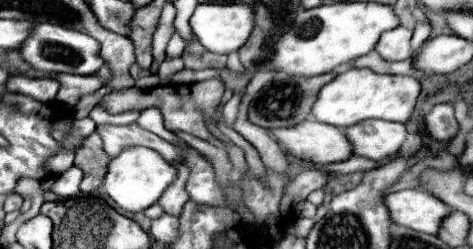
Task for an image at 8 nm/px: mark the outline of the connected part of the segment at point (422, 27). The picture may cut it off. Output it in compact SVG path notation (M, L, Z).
M422 20L422 22L416 24L416 28L414 28L414 36L412 36L412 52L416 52L428 38L430 38L430 20Z

